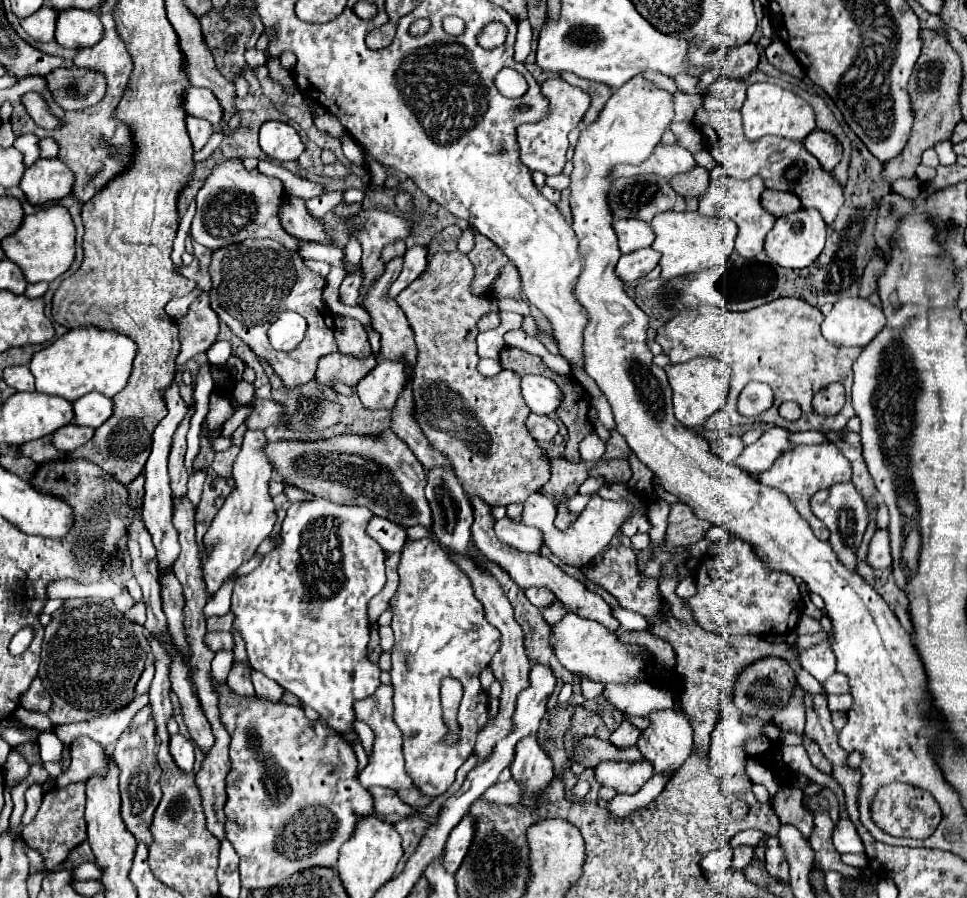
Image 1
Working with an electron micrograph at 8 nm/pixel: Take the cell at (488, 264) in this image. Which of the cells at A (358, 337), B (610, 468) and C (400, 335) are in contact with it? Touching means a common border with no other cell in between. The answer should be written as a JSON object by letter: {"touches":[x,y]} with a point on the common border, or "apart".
{"A":"apart","B":"apart","C":"apart"}

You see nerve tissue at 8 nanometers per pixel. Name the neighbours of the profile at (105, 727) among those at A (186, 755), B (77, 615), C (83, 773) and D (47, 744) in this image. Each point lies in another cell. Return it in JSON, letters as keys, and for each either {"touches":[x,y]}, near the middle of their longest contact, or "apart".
{"A":"apart","B":{"touches":[97,715]},"C":{"touches":[93,740]},"D":{"touches":[59,738]}}

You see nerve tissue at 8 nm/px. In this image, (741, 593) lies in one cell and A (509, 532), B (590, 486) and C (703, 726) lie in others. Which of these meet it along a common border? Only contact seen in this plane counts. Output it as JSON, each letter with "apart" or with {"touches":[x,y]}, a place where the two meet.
{"A":"apart","B":"apart","C":{"touches":[725,635]}}

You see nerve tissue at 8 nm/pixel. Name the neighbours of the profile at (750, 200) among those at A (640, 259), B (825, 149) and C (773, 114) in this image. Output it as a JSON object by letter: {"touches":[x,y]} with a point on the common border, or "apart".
{"A":"apart","B":"apart","C":"apart"}

